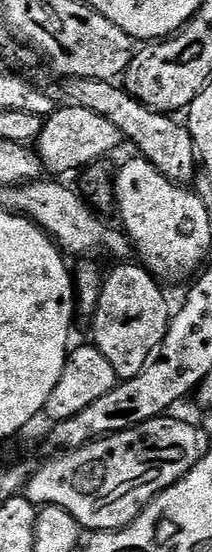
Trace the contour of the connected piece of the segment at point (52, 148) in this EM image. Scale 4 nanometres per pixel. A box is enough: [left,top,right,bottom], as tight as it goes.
[37,104,125,176]

